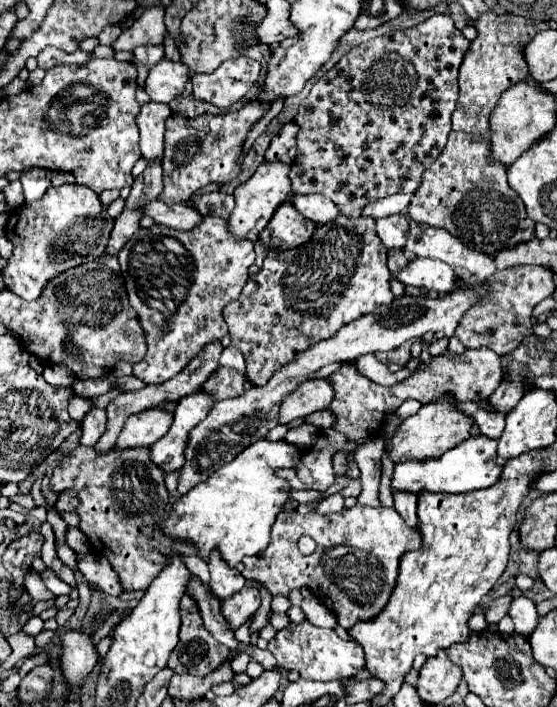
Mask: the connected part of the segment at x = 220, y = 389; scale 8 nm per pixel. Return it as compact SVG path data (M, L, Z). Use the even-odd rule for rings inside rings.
M219 367L209 377L207 385L203 385L201 391L211 395L213 401L223 401L223 399L241 395L243 387L245 387L245 377L241 373L237 373L235 369L229 369L229 367Z

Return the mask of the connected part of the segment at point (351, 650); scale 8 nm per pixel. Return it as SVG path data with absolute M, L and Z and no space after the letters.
M309 621L289 623L285 629L277 631L277 635L269 641L269 651L275 655L277 665L285 671L297 671L301 679L311 681L333 681L357 675L365 669L363 649L355 641L343 641L335 635L333 629L315 627Z

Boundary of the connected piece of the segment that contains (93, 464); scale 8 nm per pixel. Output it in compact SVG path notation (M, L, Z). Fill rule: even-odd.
M81 445L65 455L51 475L49 489L53 493L77 493L79 529L89 539L91 551L103 555L117 571L119 583L125 591L147 589L155 575L167 565L167 559L147 543L153 527L157 527L167 515L169 495L163 477L165 473L159 473L159 469L151 465L147 449L129 449L123 453L111 449L105 455L95 455L93 447Z

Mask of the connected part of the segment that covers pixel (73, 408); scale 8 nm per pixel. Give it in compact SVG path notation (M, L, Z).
M71 397L69 399L69 415L73 421L81 421L89 409L91 409L89 399L83 399L83 397Z

